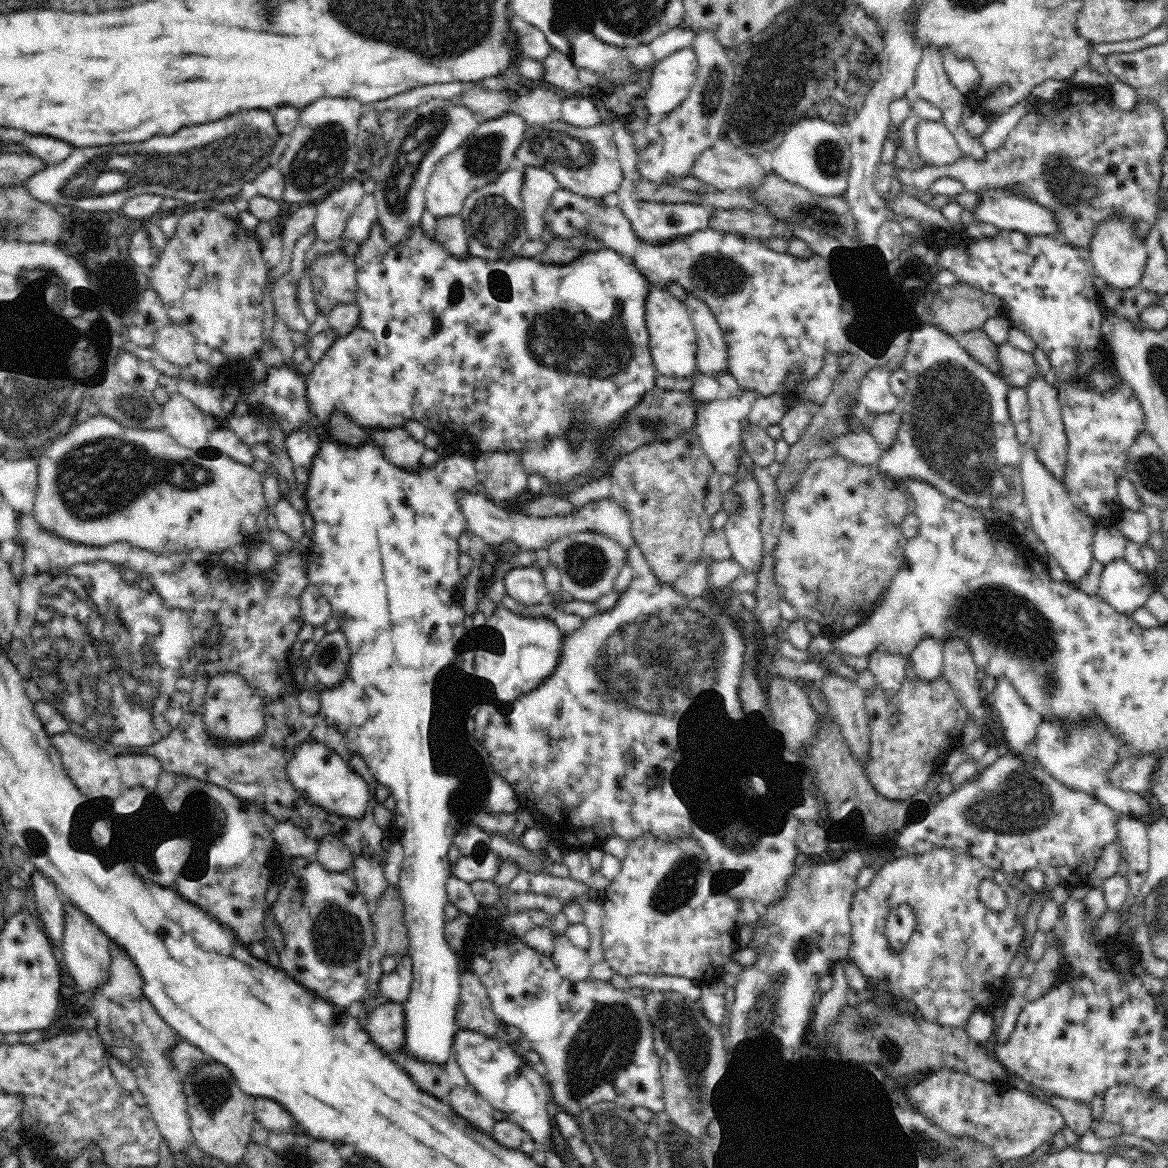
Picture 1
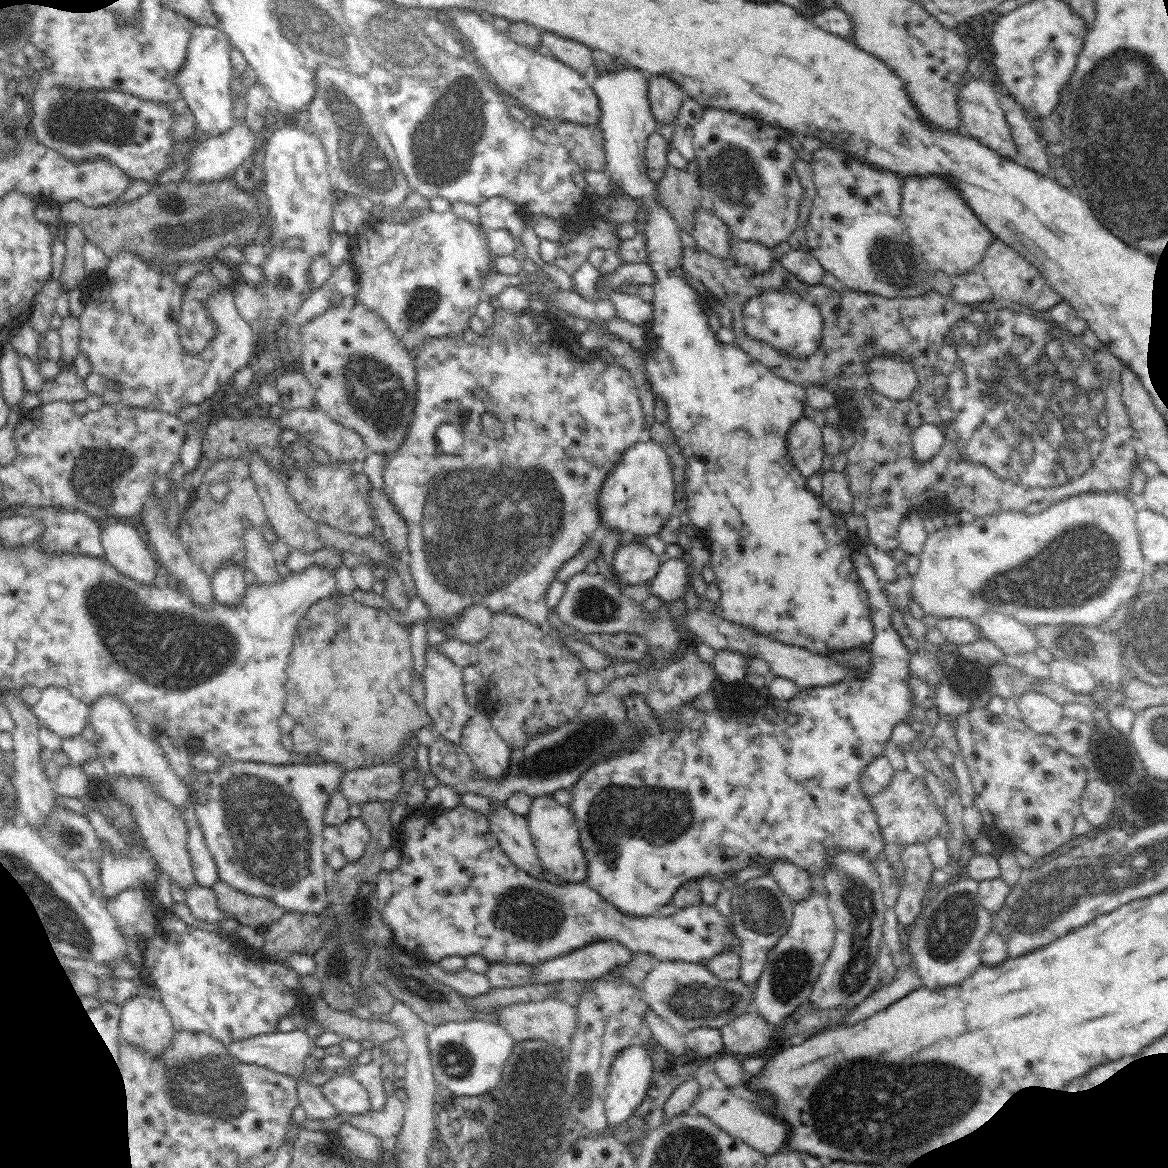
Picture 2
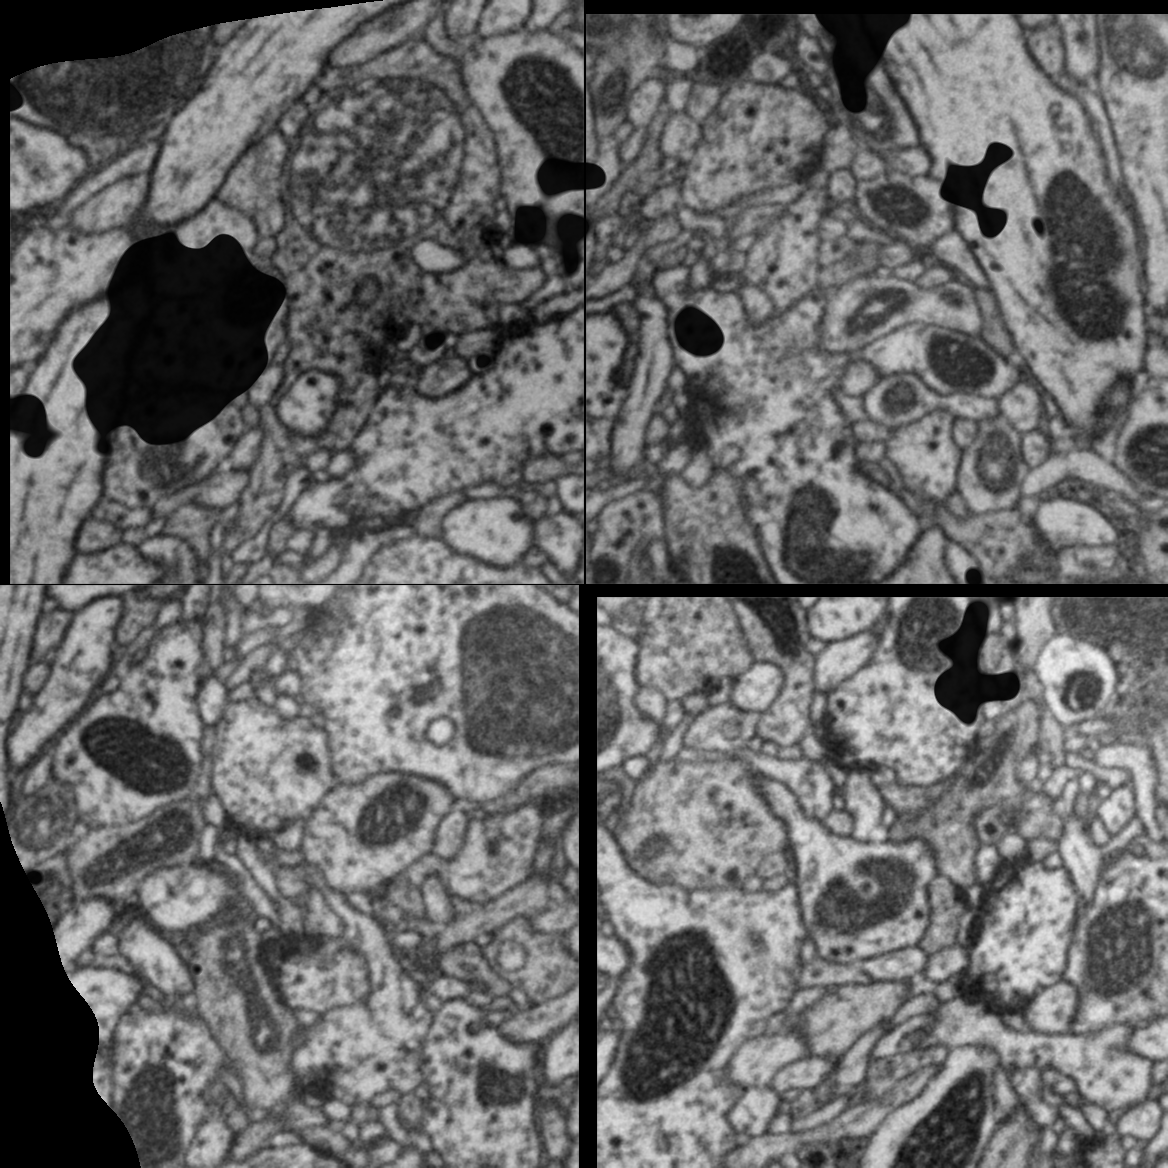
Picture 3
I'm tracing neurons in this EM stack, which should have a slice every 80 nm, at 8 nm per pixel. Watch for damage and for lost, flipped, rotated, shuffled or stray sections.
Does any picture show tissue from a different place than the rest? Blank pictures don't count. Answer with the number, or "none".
none

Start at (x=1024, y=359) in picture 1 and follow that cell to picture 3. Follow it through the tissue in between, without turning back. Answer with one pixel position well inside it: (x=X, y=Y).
(x=952, y=962)

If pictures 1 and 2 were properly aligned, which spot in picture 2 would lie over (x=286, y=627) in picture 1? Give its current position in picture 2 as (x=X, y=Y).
(x=862, y=468)

